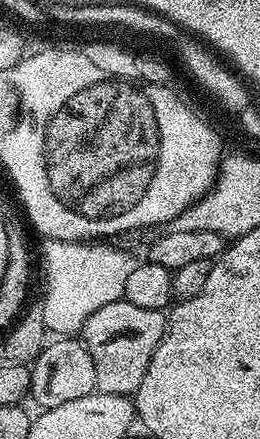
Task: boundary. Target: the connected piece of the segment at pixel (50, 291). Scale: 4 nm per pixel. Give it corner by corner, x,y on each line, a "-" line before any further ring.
45,240
41,252
45,255
45,294
43,294
43,322
50,333
69,338
80,333
87,318
103,306
122,299
127,278
135,270
138,261
129,252
116,248
113,242
82,242
80,240

